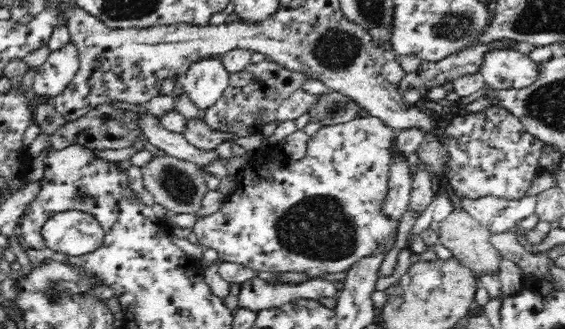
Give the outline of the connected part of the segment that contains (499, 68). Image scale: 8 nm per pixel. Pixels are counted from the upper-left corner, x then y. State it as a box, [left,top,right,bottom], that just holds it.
[481,51,542,91]

